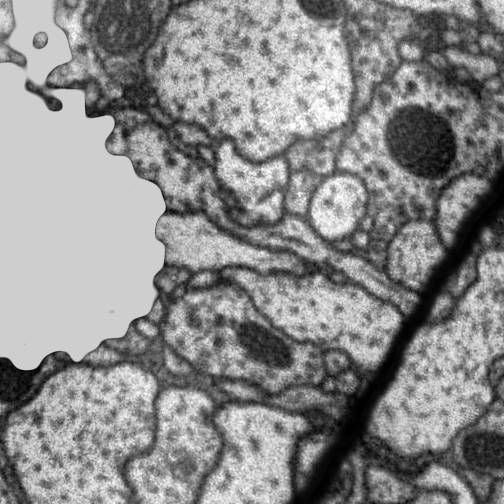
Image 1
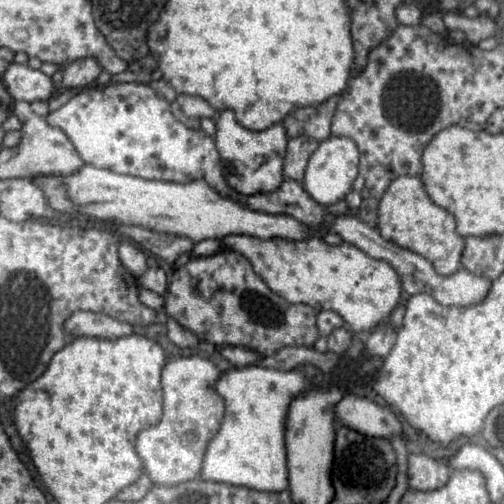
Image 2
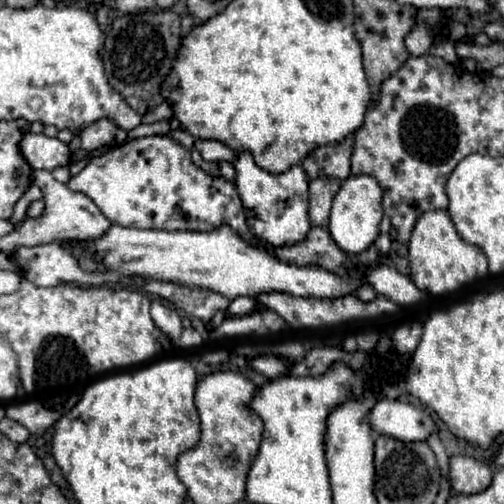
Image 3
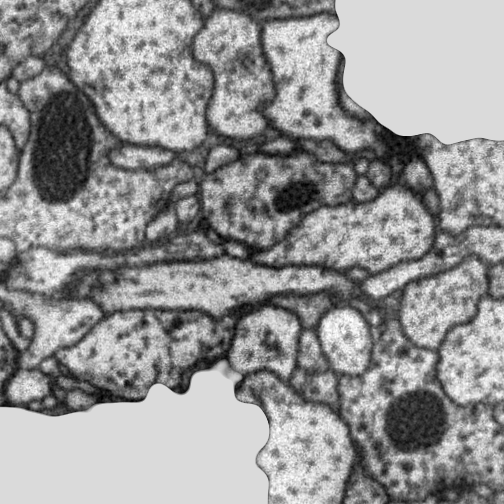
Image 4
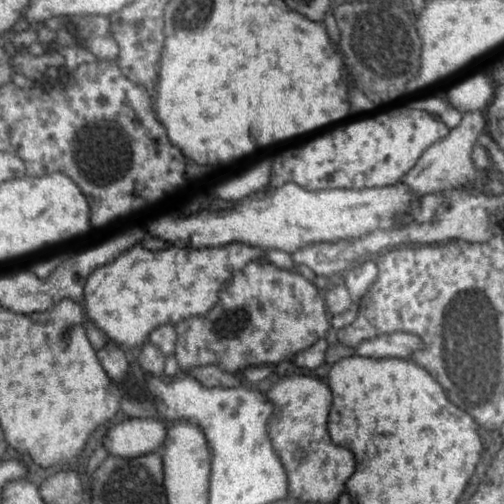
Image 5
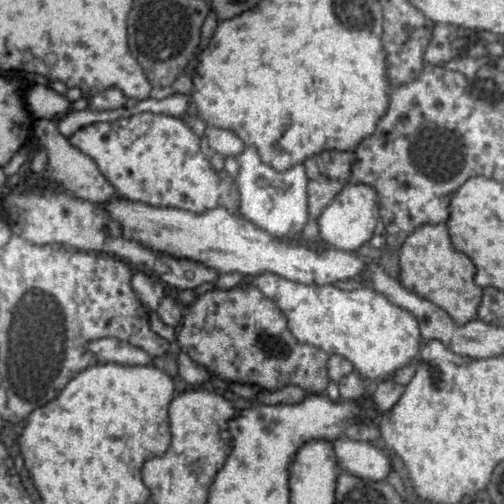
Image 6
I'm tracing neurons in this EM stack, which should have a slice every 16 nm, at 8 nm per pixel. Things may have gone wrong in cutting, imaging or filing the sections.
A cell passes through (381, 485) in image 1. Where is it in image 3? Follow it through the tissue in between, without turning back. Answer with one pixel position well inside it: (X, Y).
(467, 475)

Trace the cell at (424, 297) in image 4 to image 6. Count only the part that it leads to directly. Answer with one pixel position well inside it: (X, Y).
(430, 268)

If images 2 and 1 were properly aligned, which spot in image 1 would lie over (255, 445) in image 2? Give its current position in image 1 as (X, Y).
(260, 485)

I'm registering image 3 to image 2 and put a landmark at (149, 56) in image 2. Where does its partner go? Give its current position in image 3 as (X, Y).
(164, 107)

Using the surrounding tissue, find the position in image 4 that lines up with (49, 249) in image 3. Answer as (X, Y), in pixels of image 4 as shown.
(42, 287)

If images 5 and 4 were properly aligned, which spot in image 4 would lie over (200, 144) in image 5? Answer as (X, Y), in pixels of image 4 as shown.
(319, 419)

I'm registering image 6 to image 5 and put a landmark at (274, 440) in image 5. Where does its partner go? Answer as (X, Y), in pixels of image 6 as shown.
(223, 455)

